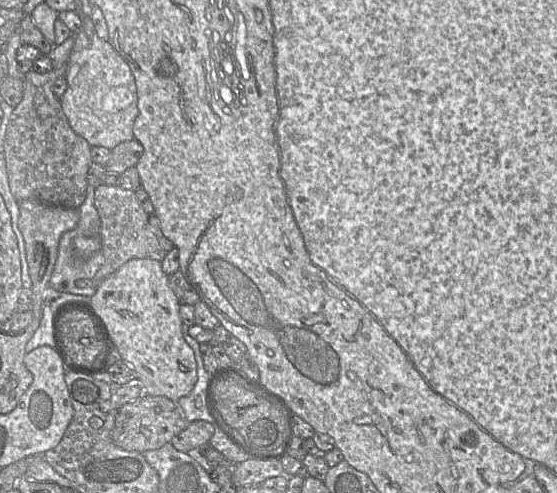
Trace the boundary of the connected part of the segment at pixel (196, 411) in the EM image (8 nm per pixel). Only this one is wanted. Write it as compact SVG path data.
M182 324L181 329L184 340L193 350L197 364L198 380L191 393L178 400L178 405L190 423L194 421L207 421L213 424L213 419L208 413L205 404L205 391L209 373L204 368L203 358L200 353L200 343L188 334L188 326Z

